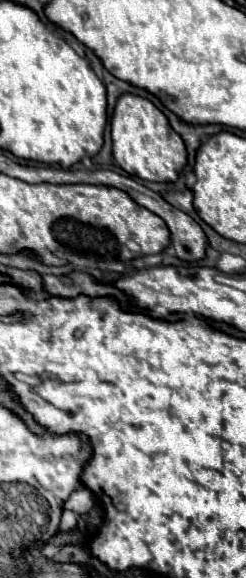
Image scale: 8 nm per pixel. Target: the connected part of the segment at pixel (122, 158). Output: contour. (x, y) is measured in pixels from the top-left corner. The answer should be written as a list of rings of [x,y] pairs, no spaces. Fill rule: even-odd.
[[[123,93],[117,99],[111,117],[113,157],[123,171],[147,181],[177,181],[179,171],[187,165],[183,139],[171,129],[167,117],[145,97]]]

